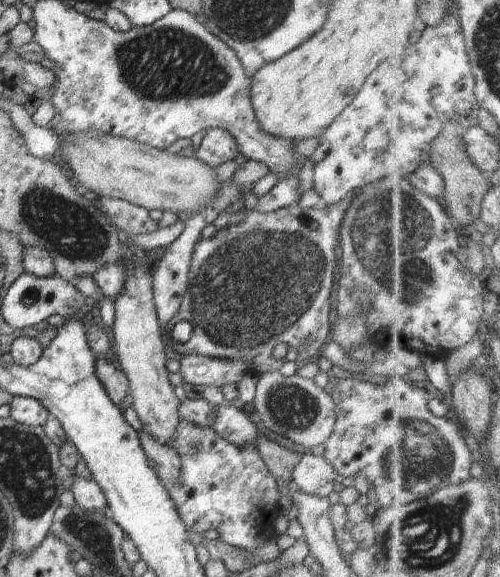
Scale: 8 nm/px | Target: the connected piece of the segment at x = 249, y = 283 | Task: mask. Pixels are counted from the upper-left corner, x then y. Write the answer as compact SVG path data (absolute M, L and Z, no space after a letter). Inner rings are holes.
M355 189L343 200L325 209L305 208L298 203L268 213L253 210L238 226L230 224L216 235L197 241L187 273L186 293L177 314L165 326L165 334L168 335L180 320L192 324L193 334L187 342L173 342L176 352L182 357L205 355L227 360L243 359L250 366L247 373L257 376L279 371L283 363L290 360L302 365L305 360L318 358L330 340L329 298L333 286L333 270L337 264L335 245L338 243L338 230L345 211L348 211L359 191L362 192L361 189ZM306 341L308 347L303 348ZM280 342L289 348L284 359L276 360L271 353Z

